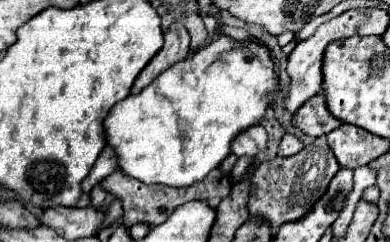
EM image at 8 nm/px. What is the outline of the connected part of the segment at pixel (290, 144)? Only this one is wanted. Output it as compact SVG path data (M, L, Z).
M287 133L287 135L283 137L281 145L279 145L279 155L281 155L281 157L289 157L289 155L299 153L303 147L305 147L305 145L303 145L303 141L301 141L299 137Z

